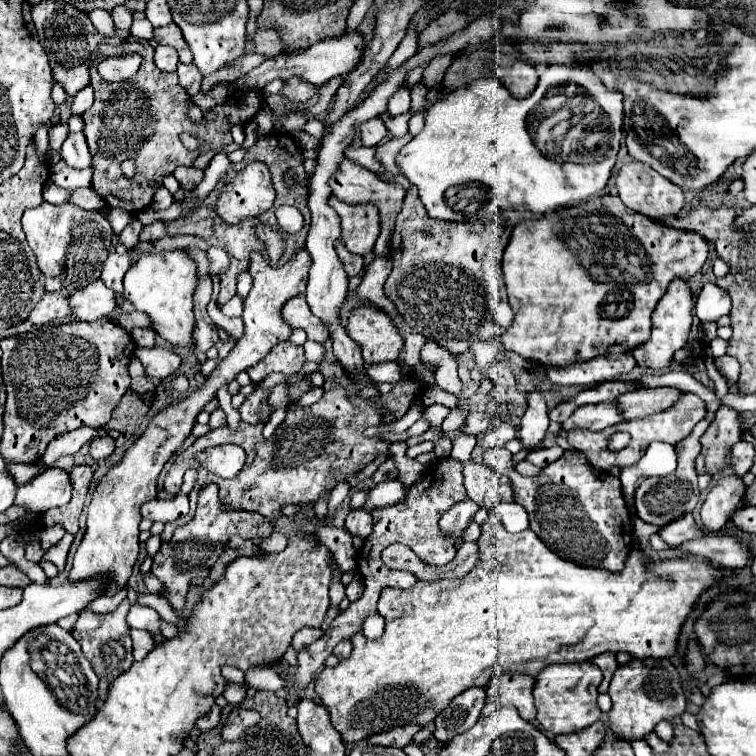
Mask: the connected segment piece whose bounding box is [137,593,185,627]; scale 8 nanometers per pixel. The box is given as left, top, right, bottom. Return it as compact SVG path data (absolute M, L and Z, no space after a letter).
M151 593L139 594L137 603L141 606L153 608L168 623L175 624L178 627L185 625L185 619L179 616L178 612L172 608L171 604L163 596Z

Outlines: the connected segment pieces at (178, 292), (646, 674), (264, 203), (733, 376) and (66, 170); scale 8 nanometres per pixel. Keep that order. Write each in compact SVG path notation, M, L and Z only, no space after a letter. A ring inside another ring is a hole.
M181 250L167 254L141 254L139 260L129 268L123 280L123 296L129 300L137 312L149 316L153 330L165 338L167 342L191 350L199 363L207 358L205 352L195 348L193 330L193 292L197 286L197 266L195 262Z
M637 660L623 664L617 668L611 684L609 696L613 700L613 708L609 712L613 732L623 740L641 740L645 734L653 732L653 728L667 716L681 716L685 712L685 690L681 686L681 676L677 668L669 660Z
M249 162L223 190L217 200L217 214L229 224L259 216L273 206L275 190L263 162Z
M719 356L715 358L715 366L717 370L723 374L723 378L727 380L727 386L735 386L739 380L739 362L731 356Z
M63 160L61 162L57 162L57 164L53 164L51 166L51 180L57 184L57 186L61 186L61 188L65 188L65 190L75 190L75 188L91 188L91 174L93 170L91 168L87 168L87 170L73 170L73 168L69 168Z

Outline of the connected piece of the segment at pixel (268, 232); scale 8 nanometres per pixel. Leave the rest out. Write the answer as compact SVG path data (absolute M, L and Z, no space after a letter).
M257 224L255 226L255 234L257 238L265 244L265 252L271 260L279 260L283 250L285 250L285 238L281 236L281 232L273 230L269 224Z

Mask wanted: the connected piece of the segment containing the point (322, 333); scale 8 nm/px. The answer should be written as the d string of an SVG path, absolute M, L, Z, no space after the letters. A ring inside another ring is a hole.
M303 296L291 298L283 306L281 316L291 326L291 330L297 330L297 328L305 330L307 332L307 340L313 340L313 342L319 342L319 344L329 340L329 332L327 332L325 324L311 312L311 308L307 306Z

